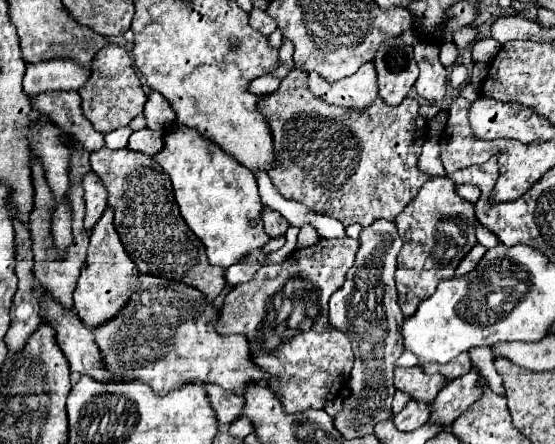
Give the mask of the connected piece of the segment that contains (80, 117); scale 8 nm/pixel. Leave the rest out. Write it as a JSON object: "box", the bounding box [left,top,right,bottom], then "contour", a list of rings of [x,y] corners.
{"box":[32,92,104,152],"contour":[[[46,92],[32,98],[34,110],[50,116],[58,126],[66,126],[82,146],[92,152],[104,146],[104,136],[98,134],[80,110],[80,96],[76,92]]]}

